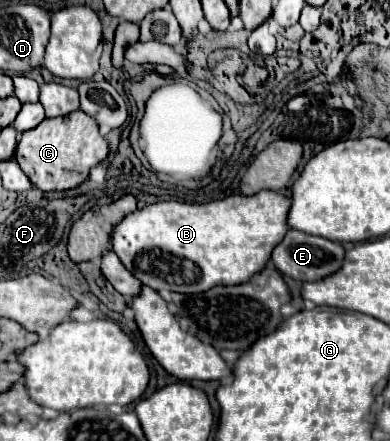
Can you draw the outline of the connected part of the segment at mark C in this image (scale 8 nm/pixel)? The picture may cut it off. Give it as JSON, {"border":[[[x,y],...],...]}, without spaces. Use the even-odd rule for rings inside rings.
{"border":[[[74,111],[62,119],[44,119],[36,129],[22,133],[16,161],[34,187],[42,191],[68,191],[88,179],[88,173],[108,157],[108,141],[98,133],[98,123],[84,111]]]}

